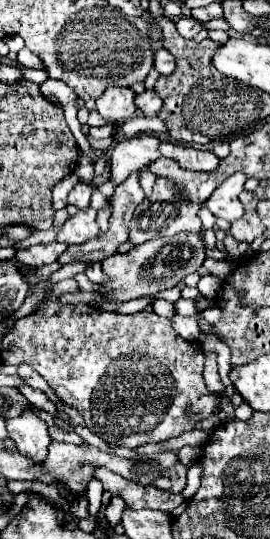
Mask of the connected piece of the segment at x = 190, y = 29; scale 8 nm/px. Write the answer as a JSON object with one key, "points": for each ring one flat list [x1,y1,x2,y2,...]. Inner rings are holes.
{"points":[[179,18,179,20,175,22,175,26,177,26,177,32,179,32,183,38,193,38,197,32,203,30,203,26,199,26,193,18]]}

